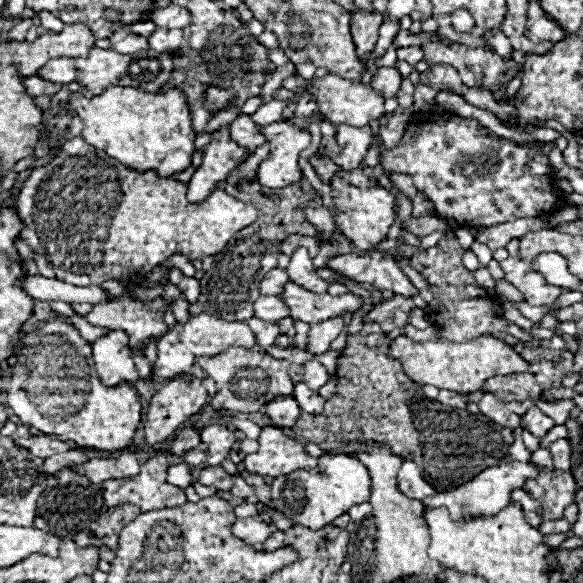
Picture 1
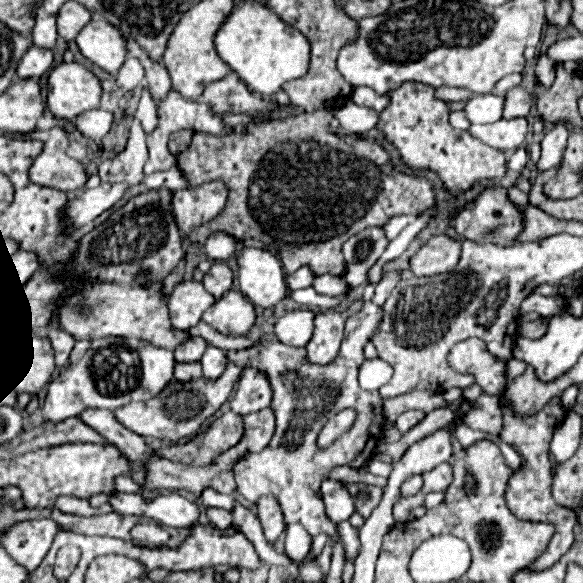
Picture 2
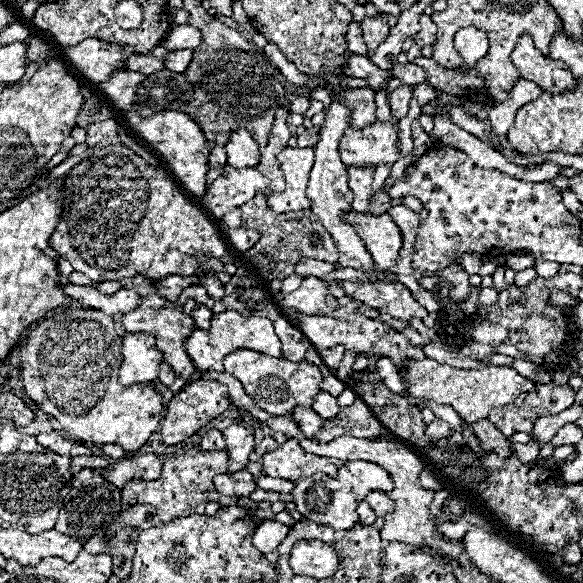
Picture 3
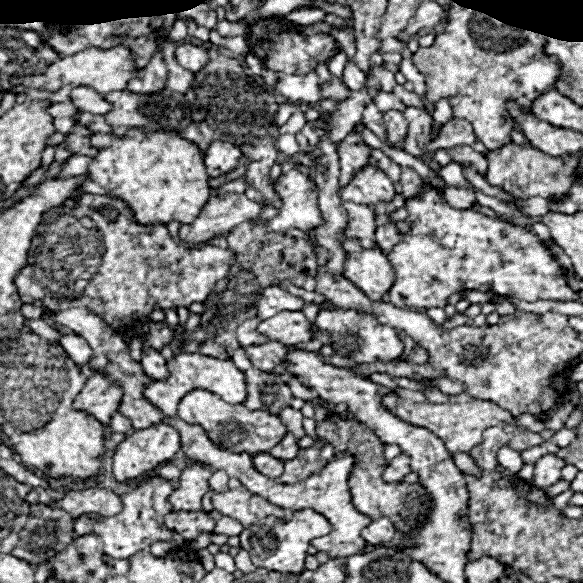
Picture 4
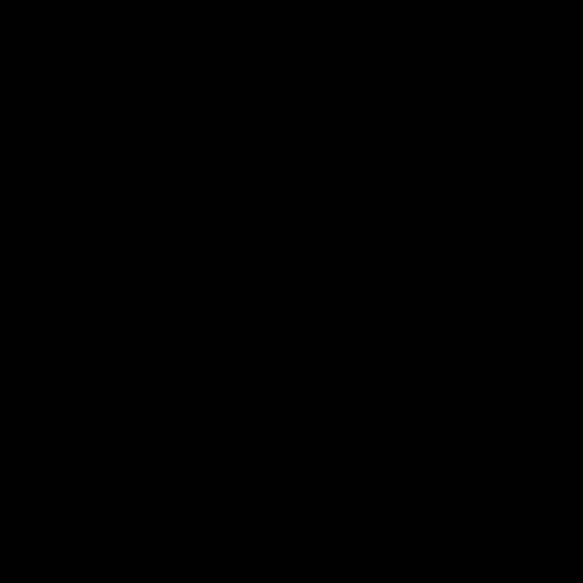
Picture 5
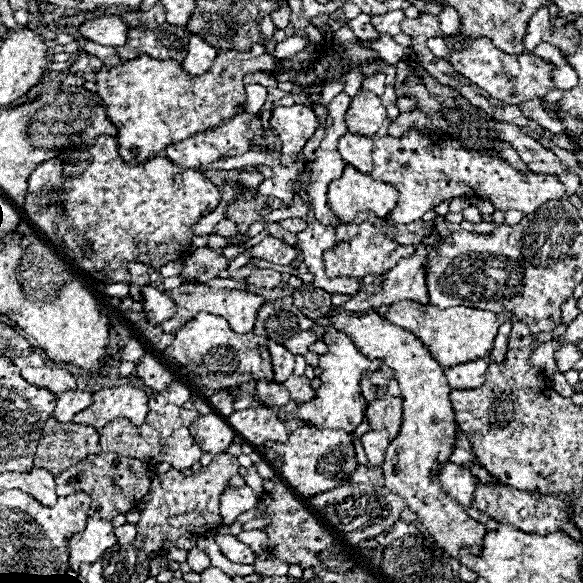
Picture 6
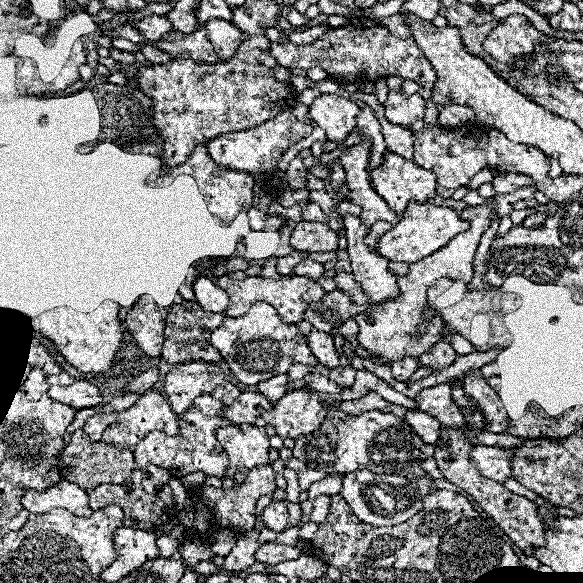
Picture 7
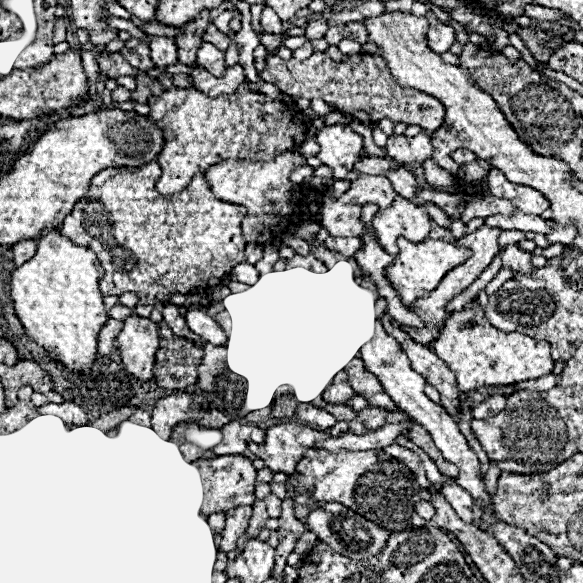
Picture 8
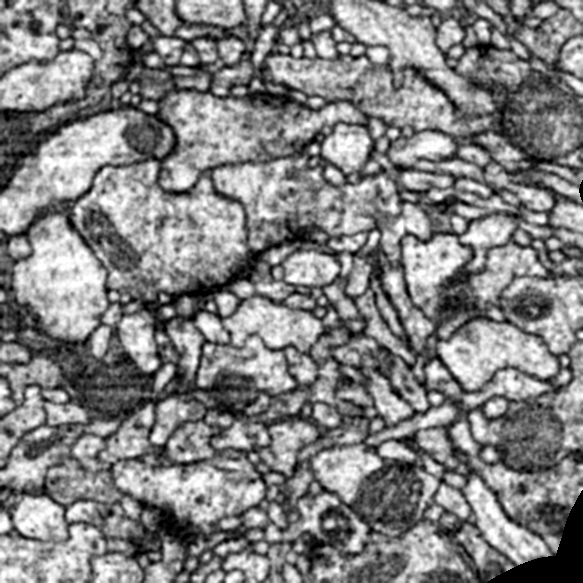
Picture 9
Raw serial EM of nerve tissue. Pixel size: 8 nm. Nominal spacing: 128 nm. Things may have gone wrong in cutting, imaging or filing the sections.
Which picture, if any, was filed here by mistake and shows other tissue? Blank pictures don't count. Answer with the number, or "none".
2

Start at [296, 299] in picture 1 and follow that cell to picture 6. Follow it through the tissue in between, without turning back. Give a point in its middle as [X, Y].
[428, 433]

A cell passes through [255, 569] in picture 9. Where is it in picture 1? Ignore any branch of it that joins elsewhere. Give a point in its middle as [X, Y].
[253, 530]

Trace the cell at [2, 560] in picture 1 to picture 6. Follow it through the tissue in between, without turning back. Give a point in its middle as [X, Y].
[39, 482]

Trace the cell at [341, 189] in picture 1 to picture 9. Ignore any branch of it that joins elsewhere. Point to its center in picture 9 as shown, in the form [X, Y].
[412, 220]

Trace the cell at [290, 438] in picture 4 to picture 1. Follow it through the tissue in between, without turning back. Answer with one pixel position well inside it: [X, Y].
[311, 402]

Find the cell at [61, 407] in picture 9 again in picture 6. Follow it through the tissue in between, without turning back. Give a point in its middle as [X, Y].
[54, 379]

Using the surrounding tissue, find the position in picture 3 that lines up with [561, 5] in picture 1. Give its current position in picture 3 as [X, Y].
[574, 29]

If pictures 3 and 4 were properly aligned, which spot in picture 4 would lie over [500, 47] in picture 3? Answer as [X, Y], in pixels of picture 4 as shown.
[485, 89]

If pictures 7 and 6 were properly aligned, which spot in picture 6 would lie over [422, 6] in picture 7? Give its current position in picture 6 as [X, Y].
[394, 18]

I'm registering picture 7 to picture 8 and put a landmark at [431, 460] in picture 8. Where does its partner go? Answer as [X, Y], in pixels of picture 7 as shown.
[447, 421]

